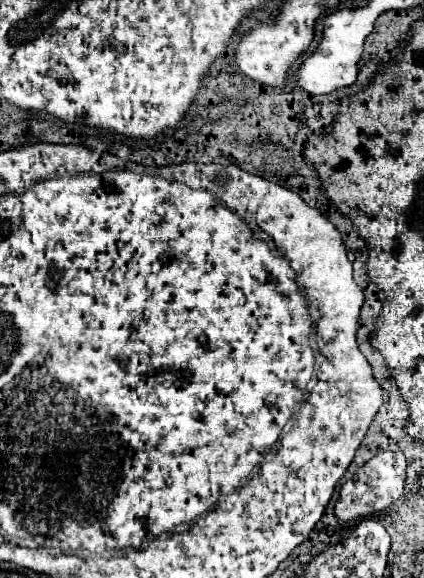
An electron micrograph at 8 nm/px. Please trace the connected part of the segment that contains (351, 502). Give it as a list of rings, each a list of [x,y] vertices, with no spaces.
[[[379,452],[375,458],[365,462],[357,474],[343,484],[339,502],[335,506],[335,514],[341,520],[355,520],[359,516],[375,514],[387,510],[395,500],[401,498],[405,486],[405,456],[401,452]]]

